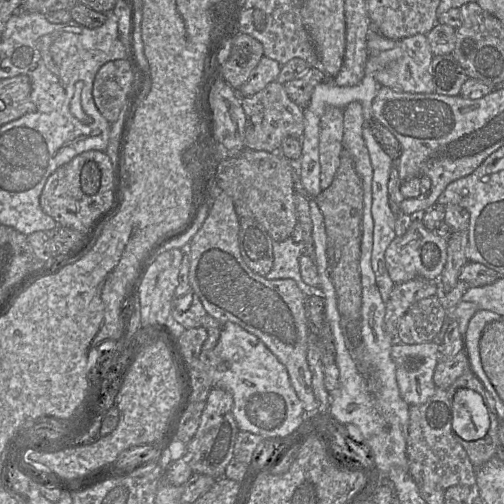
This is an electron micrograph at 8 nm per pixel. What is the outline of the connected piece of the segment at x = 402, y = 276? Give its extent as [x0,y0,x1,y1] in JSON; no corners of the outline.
[385,214,447,284]

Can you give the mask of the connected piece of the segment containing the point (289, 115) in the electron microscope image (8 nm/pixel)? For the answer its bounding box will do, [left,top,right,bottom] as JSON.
[241,81,304,153]

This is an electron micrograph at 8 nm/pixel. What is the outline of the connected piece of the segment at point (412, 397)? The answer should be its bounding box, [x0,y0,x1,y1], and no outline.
[391,341,438,406]

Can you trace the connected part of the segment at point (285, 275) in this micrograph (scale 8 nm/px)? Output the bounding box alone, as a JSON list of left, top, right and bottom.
[265,237,307,284]

